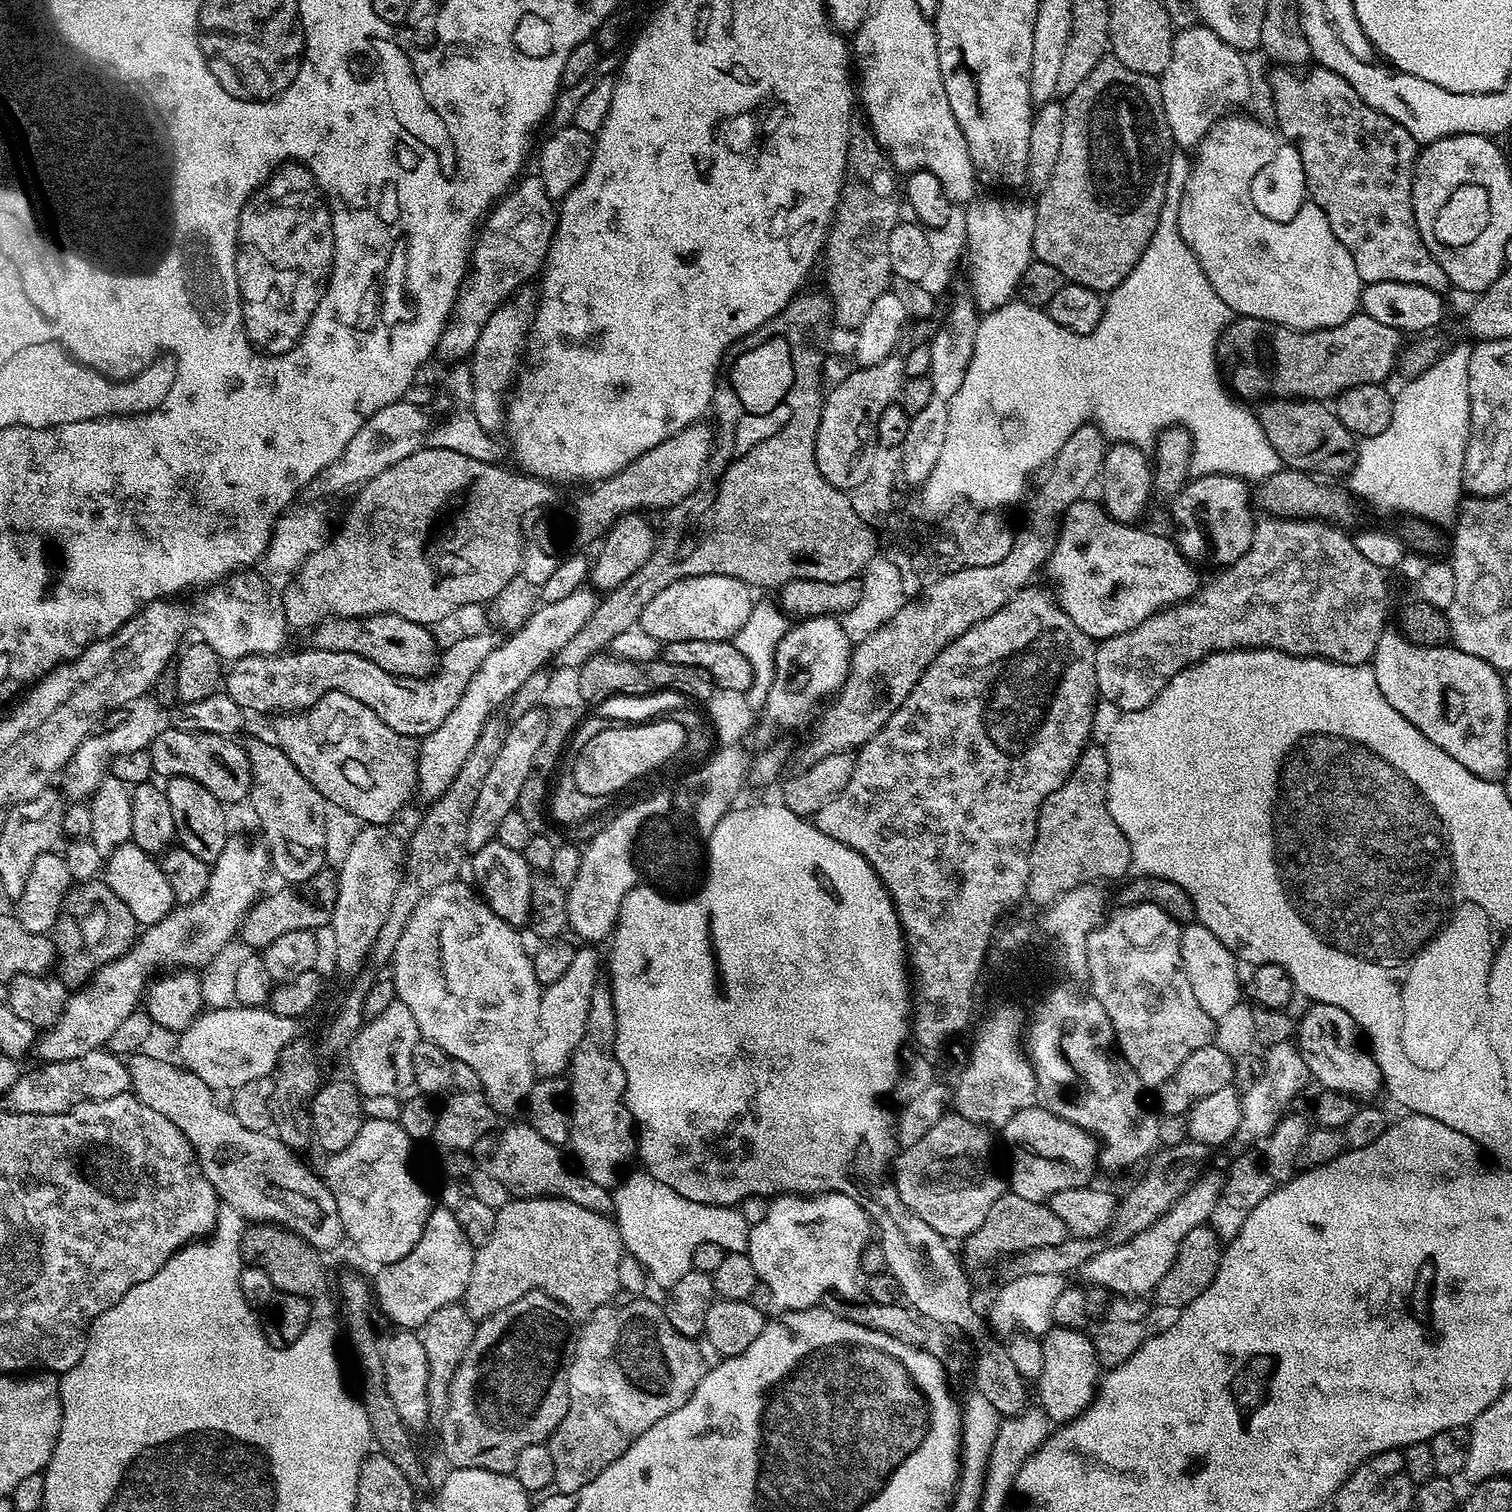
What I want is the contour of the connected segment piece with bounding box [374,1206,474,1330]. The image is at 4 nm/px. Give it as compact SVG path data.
M433 1207L417 1245L400 1261L385 1264L377 1271L380 1273L376 1284L374 1280L374 1300L379 1311L381 1308L397 1329L423 1328L434 1310L442 1310L442 1306L455 1304L463 1297L466 1282L470 1282L473 1251L473 1244L462 1234L462 1226L458 1226L455 1211Z

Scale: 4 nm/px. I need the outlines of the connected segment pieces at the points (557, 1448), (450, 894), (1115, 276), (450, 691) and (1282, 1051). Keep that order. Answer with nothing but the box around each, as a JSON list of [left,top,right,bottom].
[[546,1300,706,1494],[390,883,542,1117],[1032,58,1174,294],[224,632,497,738],[1236,1043,1310,1144]]

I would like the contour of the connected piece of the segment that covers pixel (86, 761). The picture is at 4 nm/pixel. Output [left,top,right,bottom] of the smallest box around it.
[59,694,162,802]

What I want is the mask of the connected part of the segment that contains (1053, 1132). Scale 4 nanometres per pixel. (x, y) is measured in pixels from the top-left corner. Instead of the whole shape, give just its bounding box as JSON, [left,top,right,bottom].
[1002,1106,1098,1204]

